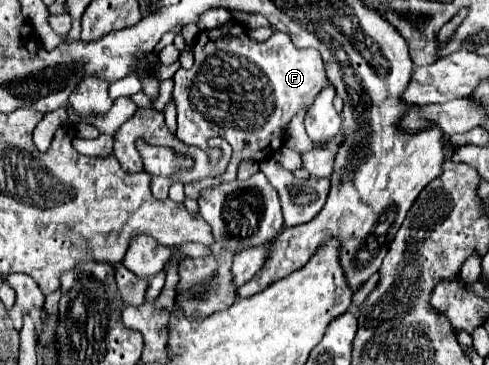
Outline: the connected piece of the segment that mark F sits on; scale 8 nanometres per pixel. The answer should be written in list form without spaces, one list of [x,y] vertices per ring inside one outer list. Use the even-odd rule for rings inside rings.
[[[231,21],[225,23],[223,27],[201,31],[197,35],[193,53],[195,53],[193,67],[191,69],[181,67],[173,77],[175,81],[173,97],[177,101],[177,137],[181,137],[183,143],[197,145],[201,149],[207,145],[209,137],[223,137],[233,147],[233,159],[221,177],[209,177],[185,185],[185,197],[197,201],[201,189],[209,189],[209,185],[221,185],[225,181],[233,181],[241,161],[251,159],[259,163],[263,159],[273,157],[273,153],[279,151],[283,145],[283,137],[289,129],[291,119],[301,109],[309,109],[309,105],[313,105],[313,97],[317,97],[317,93],[321,93],[321,89],[329,85],[329,79],[325,73],[325,63],[321,61],[321,53],[317,53],[317,49],[299,49],[293,45],[291,37],[281,31],[275,31],[273,37],[269,37],[265,43],[257,43],[249,39],[247,29],[241,23],[231,23]]]

